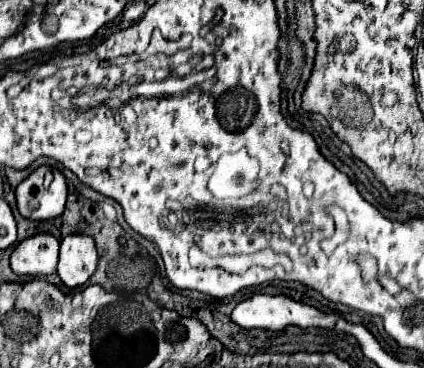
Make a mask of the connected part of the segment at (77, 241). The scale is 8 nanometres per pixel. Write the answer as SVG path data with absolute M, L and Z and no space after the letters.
M70 234L60 244L58 276L66 288L78 288L90 280L96 272L96 246L90 236Z

